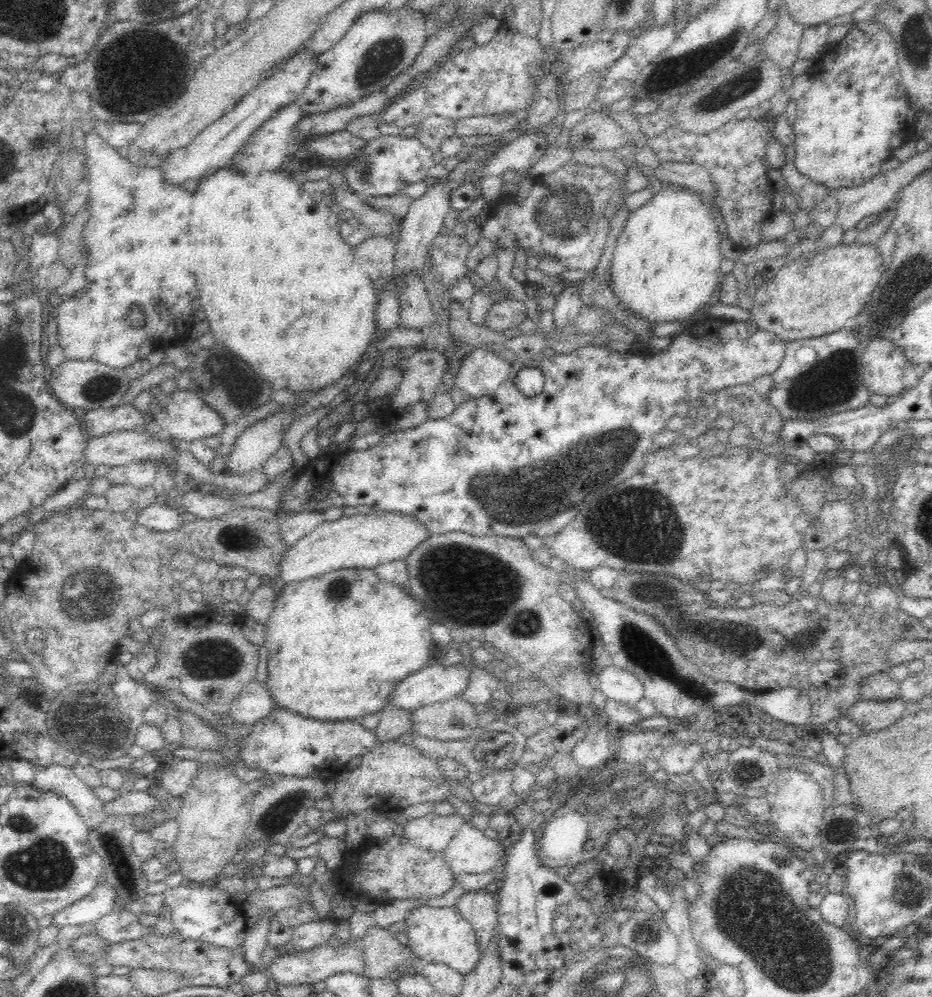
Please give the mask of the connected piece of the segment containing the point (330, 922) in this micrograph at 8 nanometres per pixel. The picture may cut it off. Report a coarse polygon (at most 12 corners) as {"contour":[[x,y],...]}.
{"contour":[[336,921],[302,923],[294,928],[290,947],[312,950],[328,942]]}

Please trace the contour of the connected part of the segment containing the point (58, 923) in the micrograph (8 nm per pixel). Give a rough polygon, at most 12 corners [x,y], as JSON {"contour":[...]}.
{"contour":[[100,882],[90,895],[56,912],[50,926],[95,924],[115,908]]}

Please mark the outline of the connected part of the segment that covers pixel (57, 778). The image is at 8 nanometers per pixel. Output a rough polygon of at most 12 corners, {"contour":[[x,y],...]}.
{"contour":[[34,765],[32,785],[56,791],[94,832],[106,820],[103,802],[71,769]]}

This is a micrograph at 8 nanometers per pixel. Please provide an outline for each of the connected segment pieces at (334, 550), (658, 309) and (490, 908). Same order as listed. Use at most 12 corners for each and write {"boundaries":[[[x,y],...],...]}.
{"boundaries":[[[374,511],[326,521],[288,545],[284,584],[406,558],[420,521]],[[698,193],[629,213],[609,284],[651,322],[690,318],[723,273]],[[470,892],[455,901],[472,925],[480,957],[494,940],[497,895]]]}

